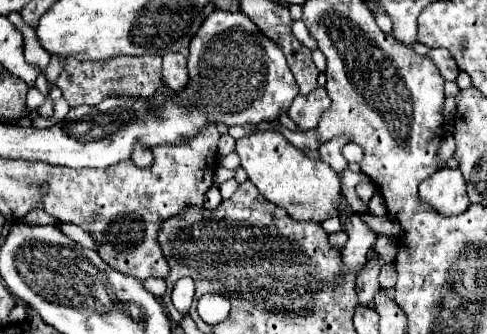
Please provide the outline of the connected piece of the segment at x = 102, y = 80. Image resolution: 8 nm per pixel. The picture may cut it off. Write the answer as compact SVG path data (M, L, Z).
M117 56L101 62L91 62L91 60L75 60L75 58L65 58L63 72L55 86L63 90L63 98L71 108L83 106L83 104L97 104L103 98L111 96L113 92L117 94L131 94L135 98L149 98L153 90L161 84L161 56Z

